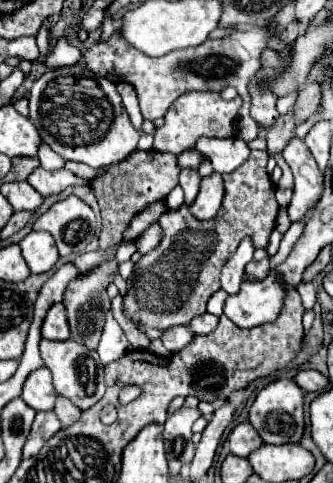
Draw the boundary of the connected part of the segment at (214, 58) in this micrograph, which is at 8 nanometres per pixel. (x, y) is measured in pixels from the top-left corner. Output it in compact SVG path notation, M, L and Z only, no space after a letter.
M273 18L271 22L265 22L261 26L253 26L249 30L235 28L225 38L205 40L197 48L187 48L181 52L169 52L161 58L151 58L151 56L137 52L133 46L125 44L125 40L121 40L119 32L115 32L107 42L93 44L85 52L85 62L87 62L89 70L97 72L99 76L105 76L109 80L125 80L125 82L133 84L133 88L137 90L141 114L145 120L155 120L155 118L165 116L167 108L183 92L189 92L189 90L221 92L225 86L235 86L239 90L239 96L243 98L235 136L241 138L243 142L251 142L253 138L259 136L259 132L257 132L257 122L253 122L253 118L249 116L251 96L249 96L247 84L253 78L253 74L259 70L261 52L265 48L269 48L269 42L275 38L275 34L277 34L277 18Z

